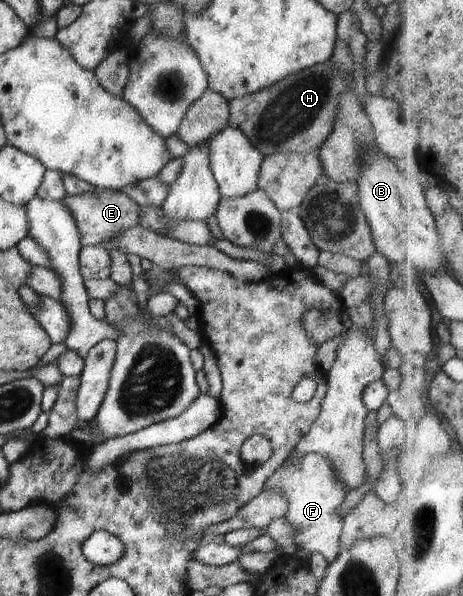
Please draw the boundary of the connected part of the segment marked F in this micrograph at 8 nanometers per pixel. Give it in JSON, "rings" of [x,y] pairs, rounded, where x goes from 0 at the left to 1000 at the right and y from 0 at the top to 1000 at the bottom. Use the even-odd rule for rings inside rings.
{"rings":[[[665,760],[644,772],[637,768],[626,770],[626,767],[629,763],[624,765],[622,772],[570,810],[570,822],[579,826],[605,827],[616,836],[616,839],[620,839],[622,859],[620,859],[618,869],[639,886],[639,896],[637,896],[637,904],[635,904],[635,911],[639,918],[644,921],[657,919],[659,923],[665,923],[674,928],[683,926],[683,928],[695,930],[706,938],[708,945],[715,945],[730,933],[734,898],[739,893],[739,872],[730,866],[730,854],[737,851],[737,844],[741,844],[741,839],[745,837],[745,832],[749,831],[752,822],[726,802],[726,797],[717,792],[717,787],[713,785],[711,773],[702,767],[698,767],[698,763],[691,763],[687,760]]]}

